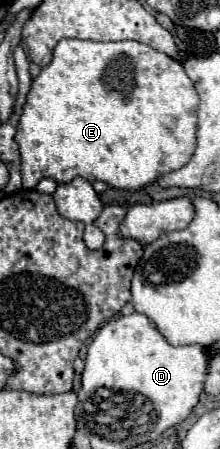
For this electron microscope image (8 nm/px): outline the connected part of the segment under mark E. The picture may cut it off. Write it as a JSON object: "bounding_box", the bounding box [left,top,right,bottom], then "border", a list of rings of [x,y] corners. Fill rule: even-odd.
{"bounding_box":[16,39,198,189],"border":[[[62,39],[56,49],[52,61],[42,67],[40,75],[32,79],[30,91],[26,95],[26,103],[22,105],[22,115],[16,127],[16,143],[22,159],[22,187],[34,189],[36,183],[44,177],[54,179],[56,183],[70,183],[74,177],[84,177],[90,183],[104,181],[110,187],[116,189],[140,189],[142,185],[148,185],[156,181],[160,175],[166,175],[170,171],[180,169],[184,163],[188,163],[194,147],[196,147],[196,111],[198,111],[198,93],[194,89],[194,83],[188,79],[188,75],[182,69],[180,61],[174,61],[172,57],[152,49],[150,45],[138,43],[138,41],[110,41],[110,43],[96,43],[96,41],[82,41],[82,39]]]}

